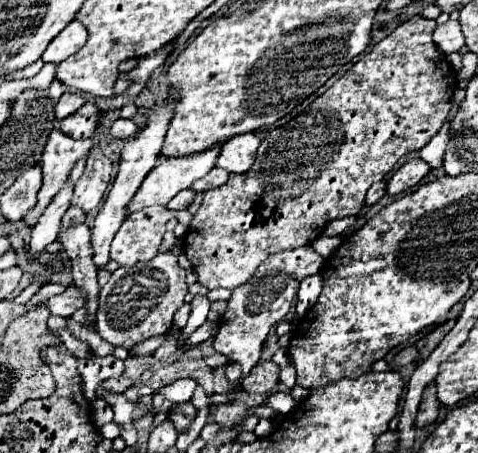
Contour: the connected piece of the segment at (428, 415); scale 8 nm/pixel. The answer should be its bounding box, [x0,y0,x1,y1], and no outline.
[415,383,439,429]

